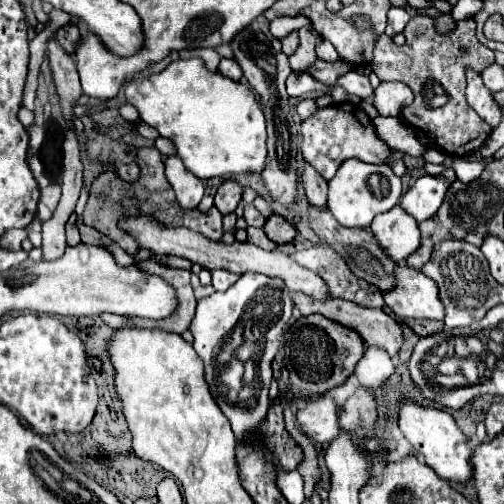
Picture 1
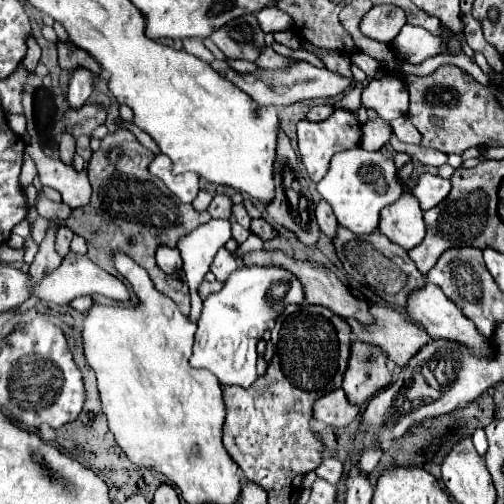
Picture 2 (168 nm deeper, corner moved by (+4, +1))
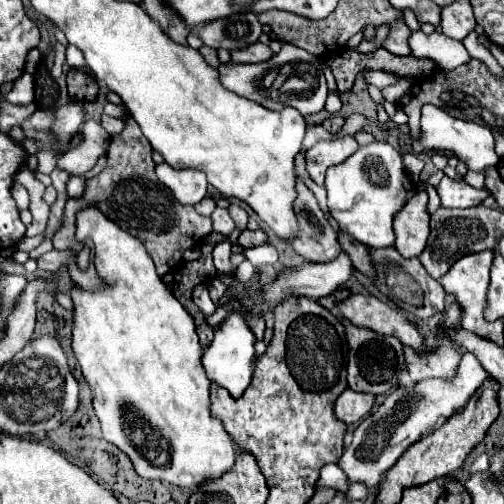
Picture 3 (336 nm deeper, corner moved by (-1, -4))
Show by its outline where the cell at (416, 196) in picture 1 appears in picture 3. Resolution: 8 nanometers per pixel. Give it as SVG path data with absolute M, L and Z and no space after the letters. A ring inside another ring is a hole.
M443 176L441 184L437 186L437 192L441 196L441 206L447 206L447 208L479 206L489 196L487 188L473 188L465 180L457 182L449 176Z

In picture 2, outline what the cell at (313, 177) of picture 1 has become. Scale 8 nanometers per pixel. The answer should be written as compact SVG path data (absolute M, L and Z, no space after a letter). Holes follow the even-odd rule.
M322 199L318 205L316 205L316 219L318 219L318 225L320 229L328 235L328 237L334 237L336 235L336 217L332 213L332 207Z

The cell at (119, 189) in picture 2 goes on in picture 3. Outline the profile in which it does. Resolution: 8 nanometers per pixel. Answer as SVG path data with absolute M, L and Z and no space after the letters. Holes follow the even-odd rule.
M127 116L125 130L117 136L111 136L109 140L105 170L91 180L85 180L85 190L79 198L67 200L63 228L55 234L53 246L55 250L73 252L73 258L67 262L71 280L87 288L87 291L94 292L105 288L105 284L95 274L93 264L87 270L81 270L77 266L77 254L83 250L83 244L75 240L75 214L87 204L95 204L115 224L119 224L129 234L135 234L151 254L159 276L165 276L167 272L171 272L181 262L183 250L199 246L201 240L211 232L211 218L197 214L193 206L179 204L173 198L171 190L159 182L159 178L155 176L155 164L151 160L151 152L153 148L149 140L143 136L137 122L131 116Z

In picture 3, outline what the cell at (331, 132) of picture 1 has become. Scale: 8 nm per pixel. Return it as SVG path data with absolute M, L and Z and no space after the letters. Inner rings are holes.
M345 136L345 138L333 140L333 142L319 142L319 144L315 144L305 154L305 162L307 162L305 168L307 168L309 178L315 184L323 186L327 168L345 162L357 148L359 146L357 146L353 136Z

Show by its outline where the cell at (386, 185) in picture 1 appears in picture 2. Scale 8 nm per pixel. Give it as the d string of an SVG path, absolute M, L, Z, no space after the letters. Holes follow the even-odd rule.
M362 147L334 155L328 175L318 183L318 193L330 203L338 223L356 235L370 235L378 227L380 209L396 203L402 191L404 187L400 185L394 161L378 151L364 151Z

